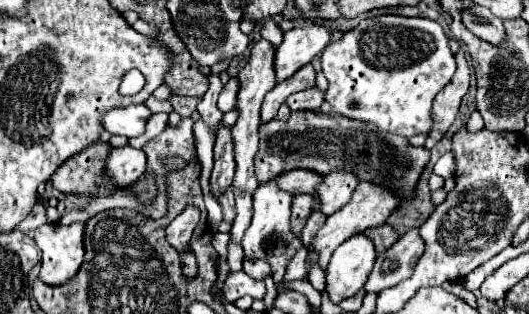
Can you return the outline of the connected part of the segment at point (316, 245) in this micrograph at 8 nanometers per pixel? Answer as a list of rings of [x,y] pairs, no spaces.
[[[358,183],[358,187],[354,189],[354,195],[350,199],[350,203],[346,203],[340,211],[336,211],[334,215],[330,215],[324,223],[324,227],[314,235],[314,239],[310,241],[308,249],[318,253],[318,265],[322,269],[326,269],[330,255],[334,253],[334,249],[338,245],[342,245],[346,239],[350,239],[352,235],[364,233],[370,227],[380,227],[384,225],[384,221],[390,217],[390,213],[398,207],[398,199],[394,199],[394,195],[386,189],[382,191],[382,187],[374,187],[372,183]]]

